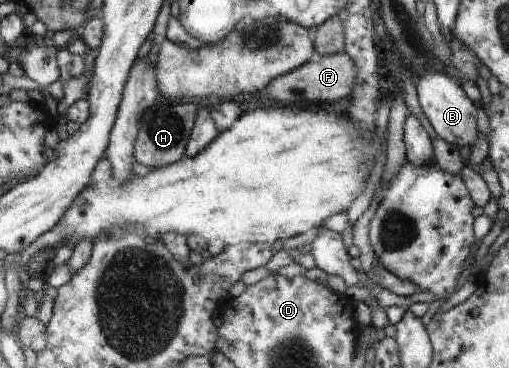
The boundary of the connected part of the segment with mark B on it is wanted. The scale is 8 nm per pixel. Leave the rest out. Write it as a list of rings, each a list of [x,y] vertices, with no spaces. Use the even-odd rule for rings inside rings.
[[[426,70],[423,74],[418,75],[415,83],[422,111],[436,131],[438,138],[455,145],[458,149],[462,147],[470,147],[471,149],[472,143],[478,137],[478,129],[476,129],[478,109],[466,97],[466,93],[460,89],[458,82],[446,77],[446,75]]]

